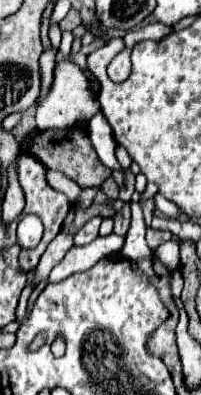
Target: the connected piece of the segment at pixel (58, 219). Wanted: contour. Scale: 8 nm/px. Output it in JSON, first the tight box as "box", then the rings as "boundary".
{"box":[16,153,72,273],"boundary":[[[24,153],[24,155],[20,155],[20,157],[16,159],[16,175],[18,175],[18,181],[20,181],[20,185],[22,185],[22,189],[24,189],[24,195],[26,195],[26,207],[24,207],[24,213],[22,213],[22,215],[26,215],[26,213],[28,213],[28,215],[38,215],[38,217],[42,219],[42,223],[44,223],[44,237],[42,237],[40,245],[38,245],[36,249],[30,249],[30,251],[20,251],[20,257],[18,257],[20,269],[22,269],[24,273],[28,273],[28,271],[32,271],[32,269],[38,265],[40,255],[46,251],[48,243],[58,235],[60,225],[62,225],[66,213],[70,211],[72,203],[66,199],[64,193],[60,193],[60,191],[56,191],[56,189],[52,189],[52,187],[48,185],[48,181],[46,181],[46,165],[44,165],[40,159],[36,159],[34,155]]]}

